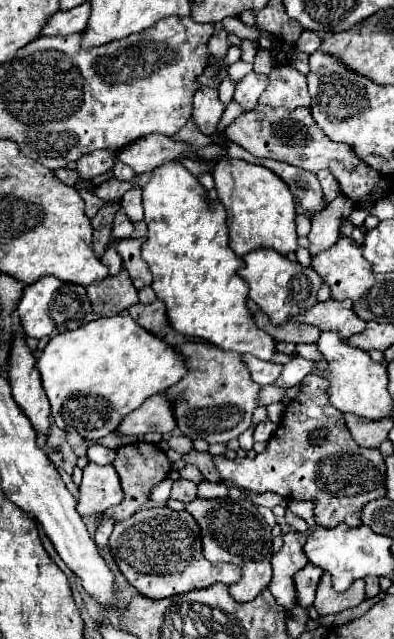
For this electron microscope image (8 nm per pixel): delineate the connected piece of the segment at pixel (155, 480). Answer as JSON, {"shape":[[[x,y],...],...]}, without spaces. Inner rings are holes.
{"shape":[[[140,441],[140,443],[132,443],[132,445],[122,445],[122,447],[118,447],[116,459],[114,459],[112,465],[114,465],[114,469],[116,469],[118,475],[120,475],[122,489],[124,489],[124,501],[122,501],[120,505],[110,507],[106,513],[102,513],[102,515],[98,517],[98,523],[96,523],[96,525],[100,525],[102,519],[106,519],[106,517],[112,517],[114,521],[124,521],[124,519],[128,519],[132,513],[140,511],[140,509],[144,507],[144,503],[150,501],[152,489],[154,489],[162,479],[166,479],[168,473],[170,473],[170,469],[172,469],[172,463],[170,463],[168,455],[166,455],[158,445],[154,445],[154,443],[142,443],[142,441]]]}

